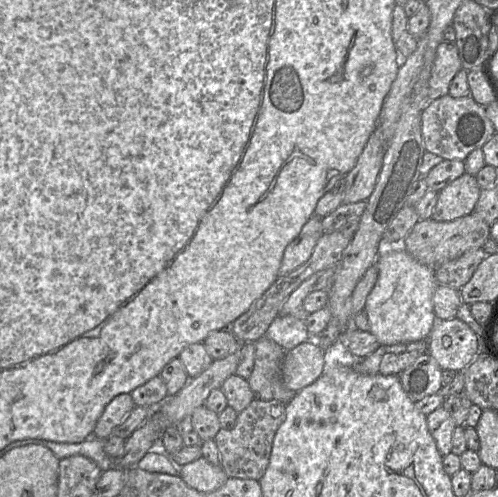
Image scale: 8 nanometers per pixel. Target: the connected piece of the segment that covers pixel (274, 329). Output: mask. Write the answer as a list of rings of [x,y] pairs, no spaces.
[[[279,314],[268,327],[265,337],[286,351],[311,338],[306,323],[292,315]]]

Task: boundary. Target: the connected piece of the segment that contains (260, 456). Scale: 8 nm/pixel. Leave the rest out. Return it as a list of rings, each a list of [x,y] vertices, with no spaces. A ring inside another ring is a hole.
[[[279,400],[252,402],[238,414],[233,429],[220,429],[214,440],[220,454],[220,466],[229,478],[260,480],[270,460],[274,437],[285,419],[286,404]]]

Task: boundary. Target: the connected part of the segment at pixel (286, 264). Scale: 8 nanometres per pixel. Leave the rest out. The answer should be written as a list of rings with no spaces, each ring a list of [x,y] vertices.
[[[313,215],[302,227],[298,236],[285,248],[278,275],[284,276],[301,266],[311,256],[323,235],[322,218]]]

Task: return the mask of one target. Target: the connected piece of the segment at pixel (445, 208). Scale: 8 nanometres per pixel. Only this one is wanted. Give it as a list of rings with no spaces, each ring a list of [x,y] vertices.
[[[465,172],[439,191],[431,219],[452,221],[473,213],[480,192],[476,177]]]

